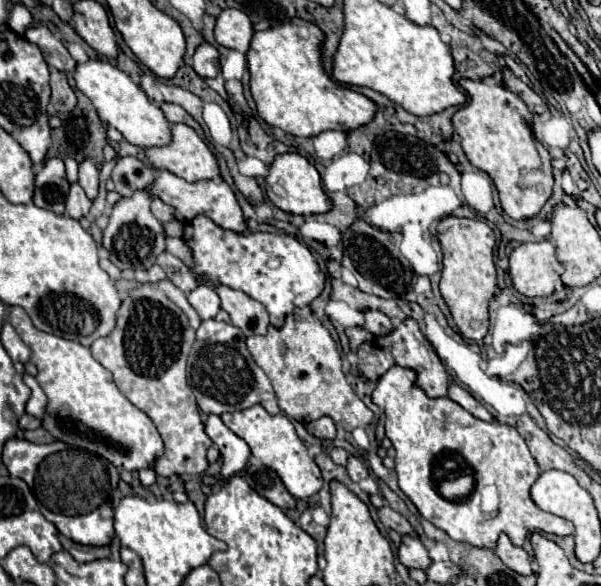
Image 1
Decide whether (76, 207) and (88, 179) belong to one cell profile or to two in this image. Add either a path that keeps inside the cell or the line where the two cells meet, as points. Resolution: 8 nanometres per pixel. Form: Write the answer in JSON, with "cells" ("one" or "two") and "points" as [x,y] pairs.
{"cells":"two","points":[[78,181],[78,183],[81,185],[81,188],[83,188],[83,190],[85,191],[87,198],[89,198],[89,200],[92,201]]}

